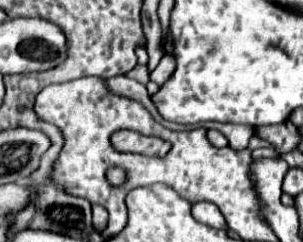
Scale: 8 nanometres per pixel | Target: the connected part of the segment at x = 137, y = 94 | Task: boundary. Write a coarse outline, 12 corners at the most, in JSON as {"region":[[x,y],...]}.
{"region":[[130,77],[108,79],[112,93],[130,97],[152,113],[155,121],[170,129],[174,123],[163,119],[146,87]]}

